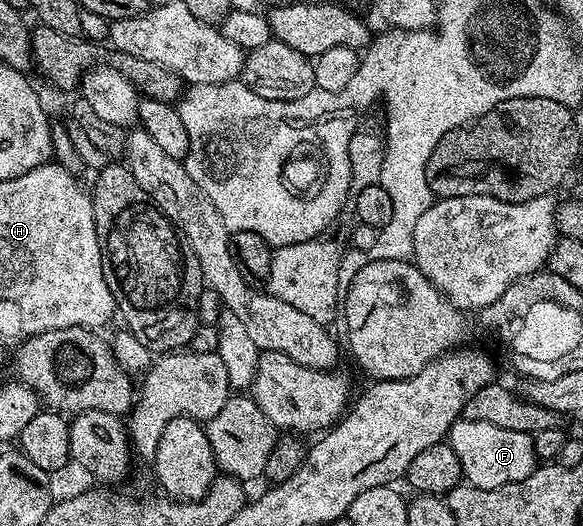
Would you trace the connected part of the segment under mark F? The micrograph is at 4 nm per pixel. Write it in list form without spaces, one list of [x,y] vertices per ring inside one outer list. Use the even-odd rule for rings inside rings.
[[[460,417],[450,426],[448,442],[462,466],[462,479],[469,486],[485,491],[524,481],[536,466],[534,437],[528,431],[500,429],[500,425],[488,425],[488,421],[468,421]]]

